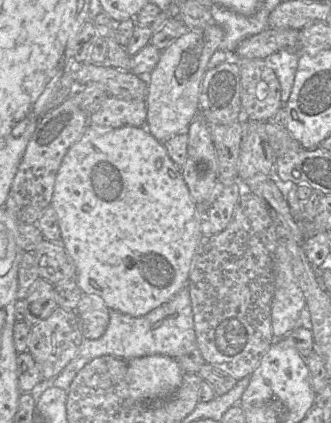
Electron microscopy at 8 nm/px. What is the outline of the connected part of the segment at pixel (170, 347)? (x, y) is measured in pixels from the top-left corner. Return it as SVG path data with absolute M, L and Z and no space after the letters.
M185 286L170 301L147 315L133 317L110 310L108 327L99 339L83 339L75 357L52 380L52 386L68 391L79 371L95 358L112 355L125 360L150 355L167 355L177 358L198 349L188 287Z

